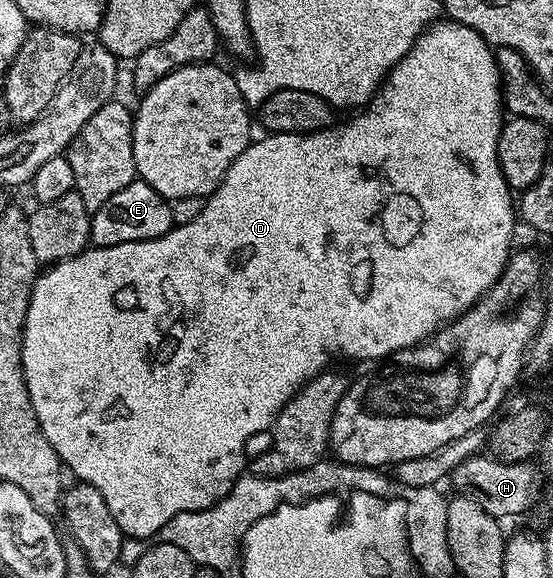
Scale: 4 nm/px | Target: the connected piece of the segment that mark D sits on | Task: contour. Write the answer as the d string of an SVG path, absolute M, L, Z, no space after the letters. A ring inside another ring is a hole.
M446 18L441 22L430 25L426 31L421 32L416 38L416 42L396 62L396 66L389 75L370 103L365 105L357 114L351 118L347 124L335 123L329 130L319 130L317 132L276 132L263 135L263 140L255 139L232 166L224 174L224 178L218 184L218 189L205 197L200 214L192 218L192 222L180 224L171 228L168 234L164 234L155 240L137 240L136 242L124 242L116 246L107 248L87 247L86 251L79 256L73 256L67 260L62 260L59 264L49 265L45 270L39 271L30 291L30 301L28 302L28 314L24 318L22 327L22 373L24 382L28 388L28 398L32 402L32 410L38 419L40 430L44 438L56 450L56 454L62 459L63 465L75 472L77 479L84 484L96 486L100 490L100 495L104 497L104 502L108 505L108 510L112 518L116 518L116 526L120 526L123 537L149 541L157 537L162 531L162 527L176 514L185 512L199 512L205 508L211 508L216 502L220 502L226 497L228 491L228 479L226 472L234 468L230 460L247 459L246 443L253 436L265 433L274 427L274 419L280 414L280 410L288 401L294 397L302 385L307 384L313 376L319 376L327 367L329 360L370 360L369 362L381 362L394 352L399 352L405 348L411 348L422 341L430 339L435 332L444 324L455 320L457 316L464 315L482 295L500 278L500 274L506 268L506 263L510 261L512 247L510 243L514 240L514 220L516 224L516 204L510 201L512 189L502 177L500 164L498 162L498 139L500 130L504 123L504 109L502 107L502 78L498 71L498 57L495 49L476 30L472 30L463 24L456 23L455 20Z

